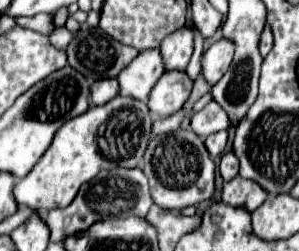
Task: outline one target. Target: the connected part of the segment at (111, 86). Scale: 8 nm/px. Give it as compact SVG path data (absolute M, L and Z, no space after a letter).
M116 78L98 80L98 82L92 82L92 86L90 86L90 100L92 100L94 106L110 102L116 94L118 94L118 82L116 82Z

